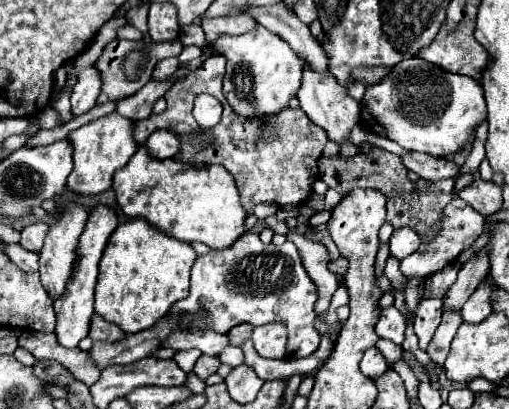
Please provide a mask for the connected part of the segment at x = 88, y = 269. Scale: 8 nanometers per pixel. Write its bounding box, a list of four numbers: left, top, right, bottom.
[55,204,119,348]

